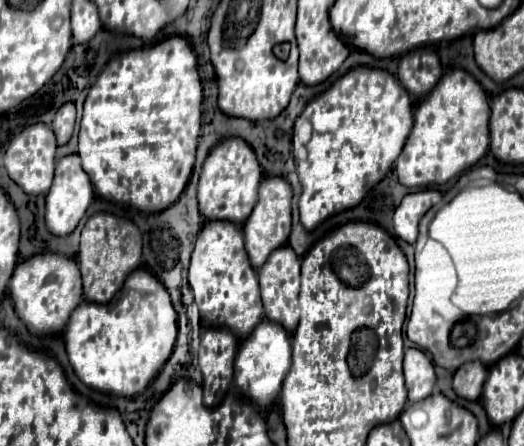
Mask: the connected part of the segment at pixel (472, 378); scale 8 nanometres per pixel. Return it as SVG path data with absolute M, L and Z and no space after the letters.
M474 360L470 364L462 364L462 368L456 370L452 386L458 396L466 400L478 400L486 376L488 376L488 368L484 364L478 364L478 360Z

